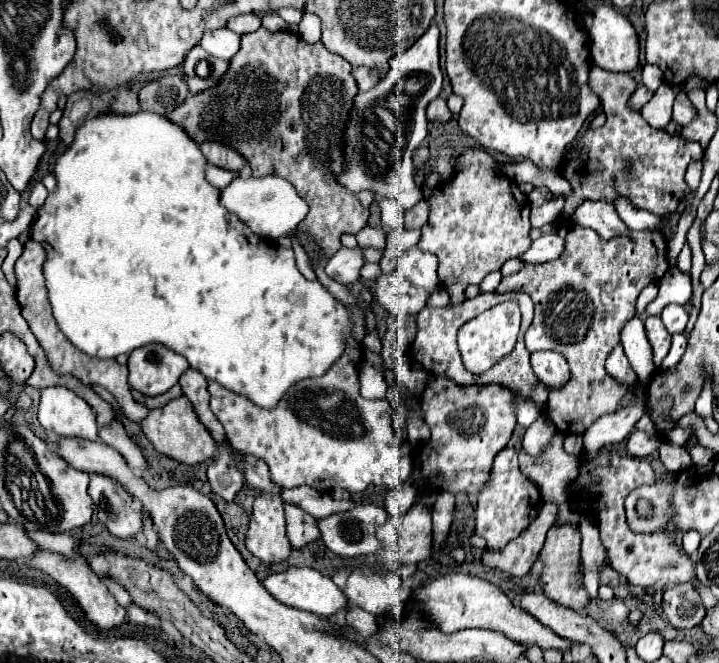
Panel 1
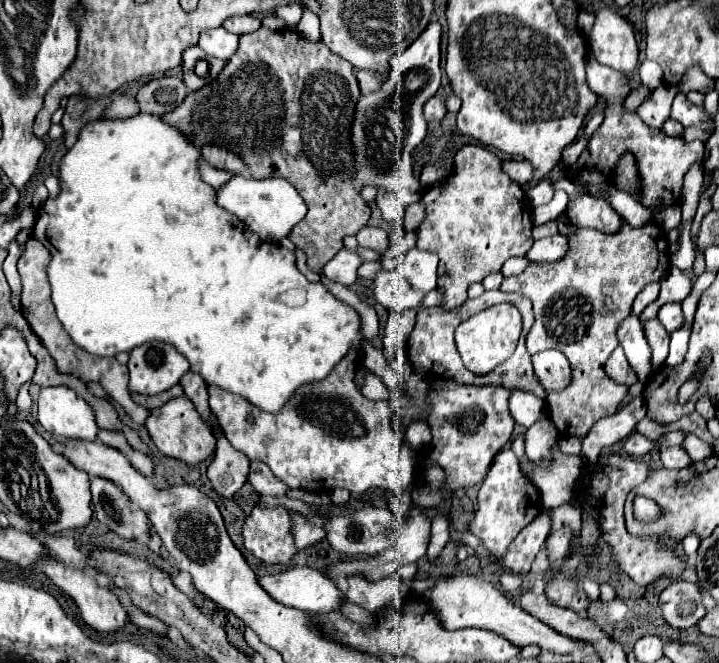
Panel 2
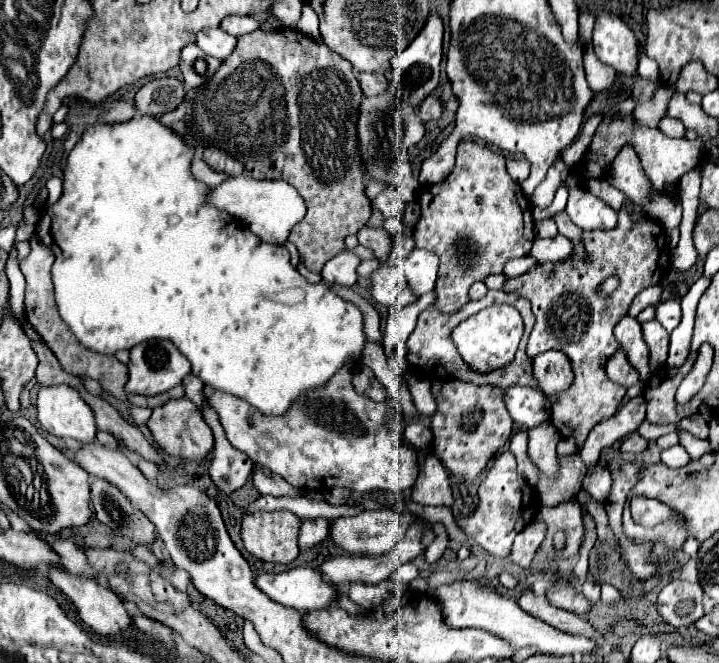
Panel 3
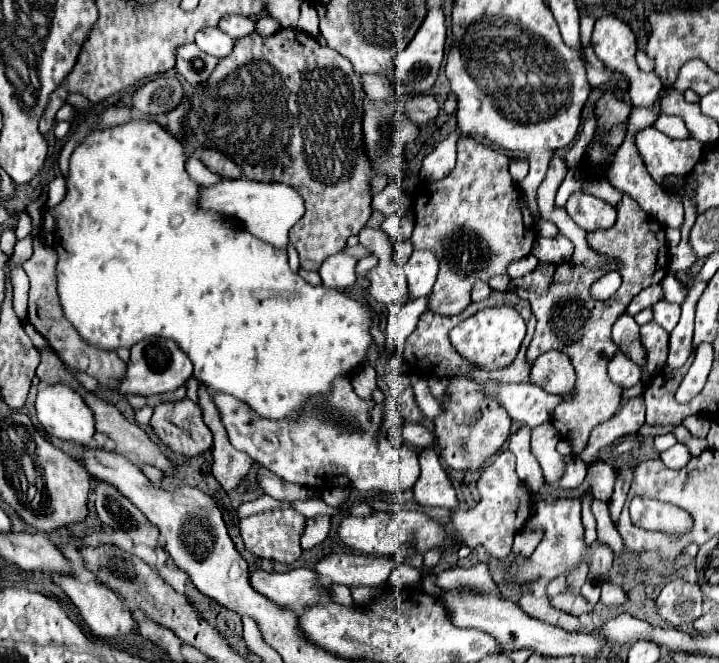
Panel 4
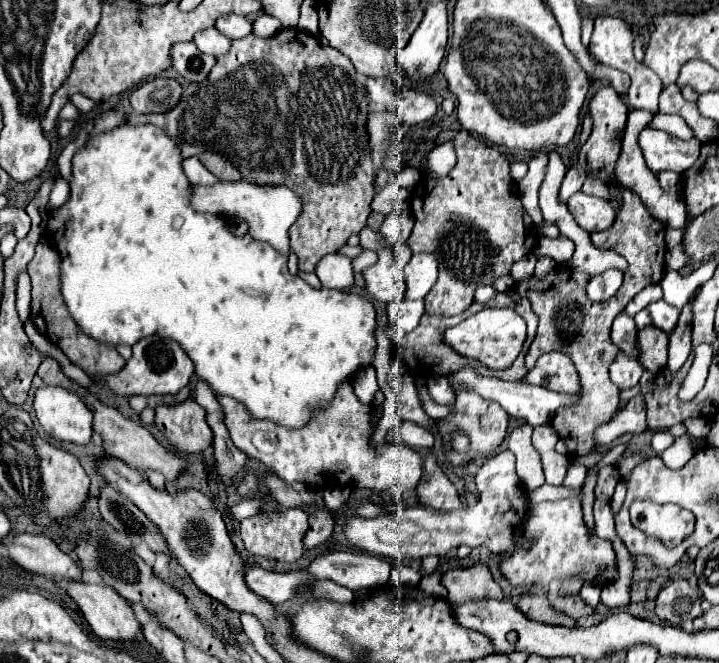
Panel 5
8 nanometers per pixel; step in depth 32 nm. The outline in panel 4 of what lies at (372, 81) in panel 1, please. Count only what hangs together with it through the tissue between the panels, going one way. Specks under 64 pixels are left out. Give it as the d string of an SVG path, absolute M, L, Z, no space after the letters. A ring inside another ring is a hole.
M362 74L362 88L370 100L392 100L394 98L394 88L386 76L372 76L372 74Z

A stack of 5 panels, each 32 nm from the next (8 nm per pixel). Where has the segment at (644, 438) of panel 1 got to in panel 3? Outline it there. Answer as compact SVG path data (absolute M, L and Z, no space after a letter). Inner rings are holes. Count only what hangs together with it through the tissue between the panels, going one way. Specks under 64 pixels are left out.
M634 432L630 438L626 438L622 442L622 452L632 452L632 454L638 454L638 452L644 452L648 448L648 440L642 438L638 432Z

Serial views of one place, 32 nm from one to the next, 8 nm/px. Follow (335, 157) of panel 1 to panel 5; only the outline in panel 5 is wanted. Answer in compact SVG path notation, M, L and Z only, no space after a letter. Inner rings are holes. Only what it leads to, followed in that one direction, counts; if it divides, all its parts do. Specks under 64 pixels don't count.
M282 28L270 38L250 34L234 40L230 52L218 58L208 78L190 84L184 90L176 108L166 114L130 116L128 124L156 124L180 144L184 158L198 156L206 150L220 152L248 182L284 184L294 188L302 198L304 210L290 228L290 246L298 256L300 270L312 272L320 258L338 252L350 234L358 234L370 216L374 164L366 134L368 94L364 82L366 76L360 76L348 56L336 48L322 46L314 36L300 28Z

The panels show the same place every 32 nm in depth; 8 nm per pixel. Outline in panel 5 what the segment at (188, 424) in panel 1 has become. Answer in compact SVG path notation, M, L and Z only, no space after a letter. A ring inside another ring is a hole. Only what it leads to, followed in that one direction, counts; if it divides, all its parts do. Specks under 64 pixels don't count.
M190 398L174 406L158 406L154 424L180 454L198 454L212 446L206 412Z

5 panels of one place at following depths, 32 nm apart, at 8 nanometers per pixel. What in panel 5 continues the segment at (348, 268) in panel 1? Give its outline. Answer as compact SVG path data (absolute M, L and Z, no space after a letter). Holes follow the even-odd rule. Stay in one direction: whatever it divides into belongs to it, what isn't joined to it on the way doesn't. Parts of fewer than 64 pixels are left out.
M328 254L316 266L316 274L324 288L344 290L354 284L354 270L352 260L342 254Z

